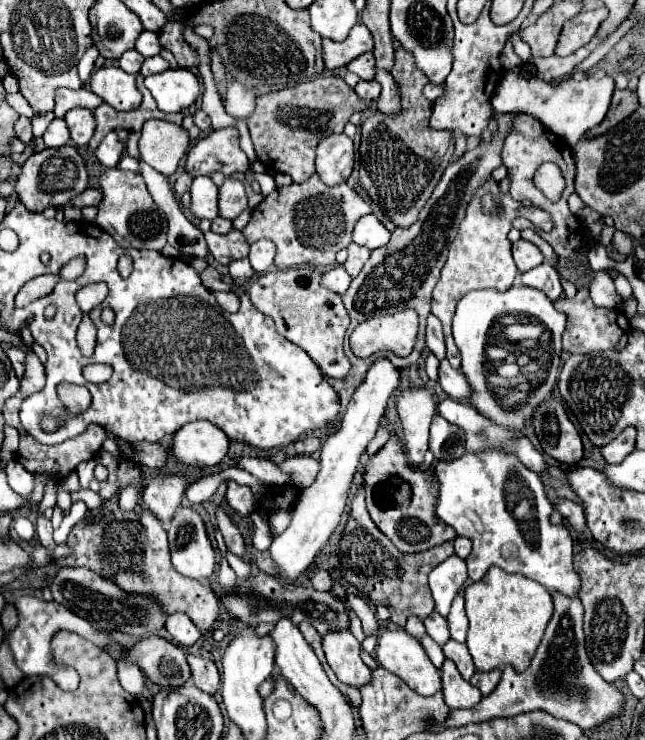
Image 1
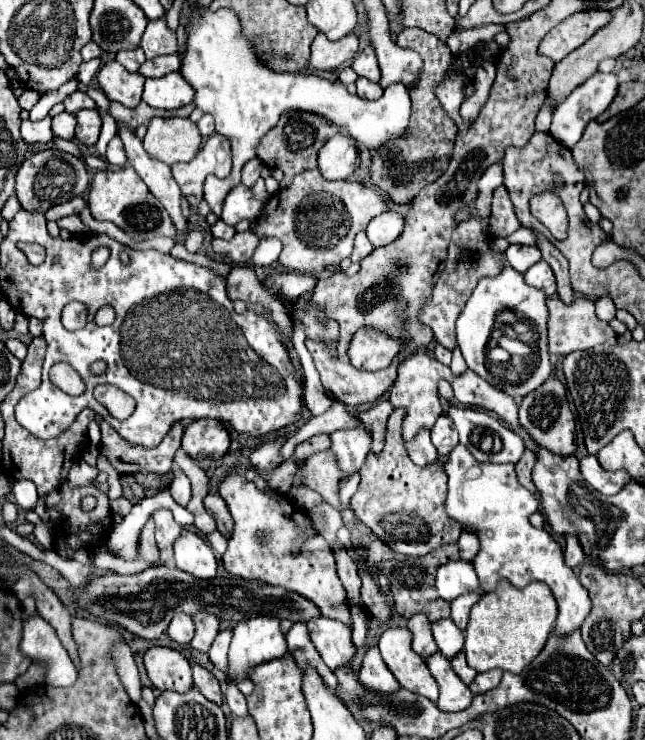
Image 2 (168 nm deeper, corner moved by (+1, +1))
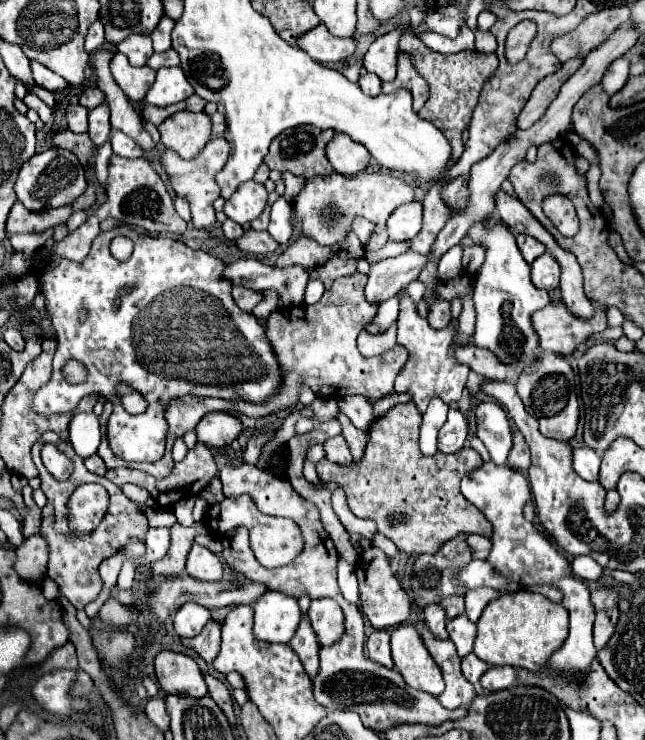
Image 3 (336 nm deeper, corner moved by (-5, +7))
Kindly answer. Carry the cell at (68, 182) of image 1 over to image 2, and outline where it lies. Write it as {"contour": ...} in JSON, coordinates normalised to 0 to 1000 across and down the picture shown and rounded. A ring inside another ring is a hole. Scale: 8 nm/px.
{"contour":[[[74,200],[74,203],[50,208],[43,216],[34,219],[34,224],[25,235],[25,265],[37,284],[68,289],[84,276],[96,276],[115,265],[130,262],[130,257],[136,254],[136,246],[140,246],[136,232],[124,214],[102,208],[96,203],[87,203],[87,200],[84,203]]]}

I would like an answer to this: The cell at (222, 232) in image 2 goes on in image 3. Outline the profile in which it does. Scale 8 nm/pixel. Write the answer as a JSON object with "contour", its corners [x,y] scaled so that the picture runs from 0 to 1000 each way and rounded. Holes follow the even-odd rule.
{"contour":[[[350,297],[347,303],[344,303],[344,311],[347,311],[347,319],[353,322],[353,324],[369,324],[375,316],[378,316],[378,311],[375,311],[375,305],[372,303],[366,303],[366,300],[360,300],[360,297]]]}

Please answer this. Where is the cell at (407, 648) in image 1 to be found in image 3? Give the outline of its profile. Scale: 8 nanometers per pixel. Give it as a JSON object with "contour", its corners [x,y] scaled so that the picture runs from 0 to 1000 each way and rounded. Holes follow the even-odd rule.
{"contour":[[[623,843],[608,854],[608,889],[614,905],[626,914],[636,930],[670,941],[688,935],[685,908],[670,886],[664,886],[664,878],[642,846]]]}

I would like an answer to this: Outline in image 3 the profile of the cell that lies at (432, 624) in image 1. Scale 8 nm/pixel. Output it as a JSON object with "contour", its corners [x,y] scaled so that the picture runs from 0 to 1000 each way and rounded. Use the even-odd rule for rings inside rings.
{"contour":[[[722,830],[695,838],[695,857],[698,857],[698,865],[707,870],[713,889],[732,881],[735,862],[738,862],[738,843],[732,843]]]}

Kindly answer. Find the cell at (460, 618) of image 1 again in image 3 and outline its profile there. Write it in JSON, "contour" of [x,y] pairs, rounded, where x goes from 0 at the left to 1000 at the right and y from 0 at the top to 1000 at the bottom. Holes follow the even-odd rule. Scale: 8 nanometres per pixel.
{"contour":[[[738,795],[738,797],[726,797],[722,803],[722,832],[732,841],[741,841],[747,824],[766,811],[772,808],[775,800],[763,797],[763,795]]]}

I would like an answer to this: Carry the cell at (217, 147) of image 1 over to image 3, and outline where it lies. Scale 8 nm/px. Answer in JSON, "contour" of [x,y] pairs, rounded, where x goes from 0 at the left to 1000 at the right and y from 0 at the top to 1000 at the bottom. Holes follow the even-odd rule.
{"contour":[[[332,186],[298,216],[282,216],[270,203],[254,203],[251,211],[248,211],[248,219],[251,219],[251,224],[254,224],[254,230],[257,230],[260,241],[264,241],[264,249],[267,249],[267,257],[273,259],[273,265],[279,265],[279,268],[291,265],[295,268],[298,303],[301,303],[304,311],[316,311],[316,308],[326,308],[326,305],[335,303],[329,276],[341,265],[341,254],[338,254],[332,238],[350,222],[353,205],[357,205],[357,195],[350,192],[350,186]]]}

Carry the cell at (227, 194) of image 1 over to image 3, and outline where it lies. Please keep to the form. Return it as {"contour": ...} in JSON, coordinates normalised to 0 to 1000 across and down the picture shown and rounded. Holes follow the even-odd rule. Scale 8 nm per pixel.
{"contour":[[[388,243],[388,246],[378,246],[363,262],[357,270],[350,270],[347,276],[347,289],[369,300],[369,303],[381,303],[381,300],[391,300],[397,297],[409,278],[412,278],[412,270],[416,270],[416,259],[406,249]]]}

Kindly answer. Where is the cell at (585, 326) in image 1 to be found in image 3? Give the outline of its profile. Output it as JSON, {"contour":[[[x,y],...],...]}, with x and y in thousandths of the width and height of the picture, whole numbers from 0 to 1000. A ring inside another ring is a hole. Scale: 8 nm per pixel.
{"contour":[[[850,411],[825,424],[825,443],[840,473],[881,481],[896,465],[909,462],[915,451],[940,446],[940,422],[936,416],[924,416],[924,427],[905,438],[902,432],[893,432],[893,427],[884,427],[874,411]]]}

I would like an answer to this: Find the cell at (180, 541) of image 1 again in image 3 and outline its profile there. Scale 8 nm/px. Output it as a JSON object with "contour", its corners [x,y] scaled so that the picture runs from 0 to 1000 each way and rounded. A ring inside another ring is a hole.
{"contour":[[[301,735],[291,749],[288,776],[313,786],[338,786],[344,781],[344,759],[326,743]]]}

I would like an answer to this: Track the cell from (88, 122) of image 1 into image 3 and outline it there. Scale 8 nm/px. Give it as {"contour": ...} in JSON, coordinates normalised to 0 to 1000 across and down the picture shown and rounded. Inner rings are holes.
{"contour":[[[155,141],[149,149],[140,149],[140,173],[136,181],[149,197],[158,197],[171,186],[171,157],[167,141]]]}

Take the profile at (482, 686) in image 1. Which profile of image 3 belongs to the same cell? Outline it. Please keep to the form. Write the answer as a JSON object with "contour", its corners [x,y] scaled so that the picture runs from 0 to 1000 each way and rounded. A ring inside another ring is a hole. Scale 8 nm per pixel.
{"contour":[[[766,900],[757,903],[757,908],[744,916],[744,927],[750,935],[769,935],[791,930],[800,922],[800,905],[791,900]]]}

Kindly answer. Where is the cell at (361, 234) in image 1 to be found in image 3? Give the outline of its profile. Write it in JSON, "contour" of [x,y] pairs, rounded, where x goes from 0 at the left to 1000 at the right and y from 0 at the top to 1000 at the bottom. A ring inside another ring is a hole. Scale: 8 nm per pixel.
{"contour":[[[642,270],[639,276],[620,278],[602,295],[602,319],[605,324],[623,327],[639,324],[654,311],[654,273]]]}

